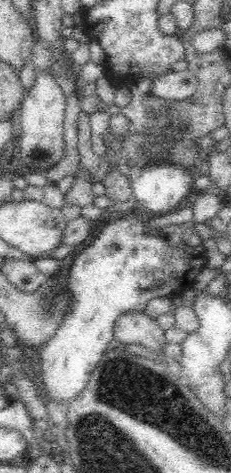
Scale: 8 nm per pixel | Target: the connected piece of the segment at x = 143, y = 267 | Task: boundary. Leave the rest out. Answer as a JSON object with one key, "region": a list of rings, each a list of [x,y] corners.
{"region":[[[137,215],[137,217],[127,217],[127,219],[121,219],[121,221],[111,221],[109,225],[105,225],[105,227],[101,229],[101,233],[93,239],[93,243],[91,243],[81,255],[75,255],[75,257],[73,257],[73,263],[71,263],[71,293],[73,293],[73,301],[75,301],[73,311],[69,313],[67,319],[63,319],[63,325],[61,325],[61,329],[55,333],[55,337],[41,349],[41,369],[39,369],[39,371],[41,371],[41,389],[37,389],[37,391],[39,391],[39,395],[41,395],[47,403],[57,401],[57,403],[61,403],[61,405],[65,405],[65,407],[69,409],[69,405],[71,405],[75,399],[79,399],[79,395],[83,395],[83,389],[87,389],[87,383],[89,383],[91,373],[95,371],[97,363],[99,363],[101,357],[105,355],[107,347],[109,347],[111,343],[115,343],[115,341],[113,341],[113,339],[115,339],[113,329],[115,329],[115,321],[117,321],[119,315],[123,315],[123,313],[127,313],[127,311],[145,311],[147,305],[149,305],[149,301],[155,299],[155,297],[179,297],[181,291],[189,291],[189,289],[191,289],[191,285],[193,285],[193,281],[197,279],[197,275],[205,269],[205,263],[207,263],[207,249],[201,245],[203,239],[201,239],[195,231],[189,231],[189,229],[187,229],[191,223],[187,223],[187,225],[169,225],[169,227],[163,227],[163,229],[157,229],[157,231],[145,235],[145,229],[143,229],[145,225],[143,225],[143,223],[147,223],[147,221],[149,221],[147,215]]]}

